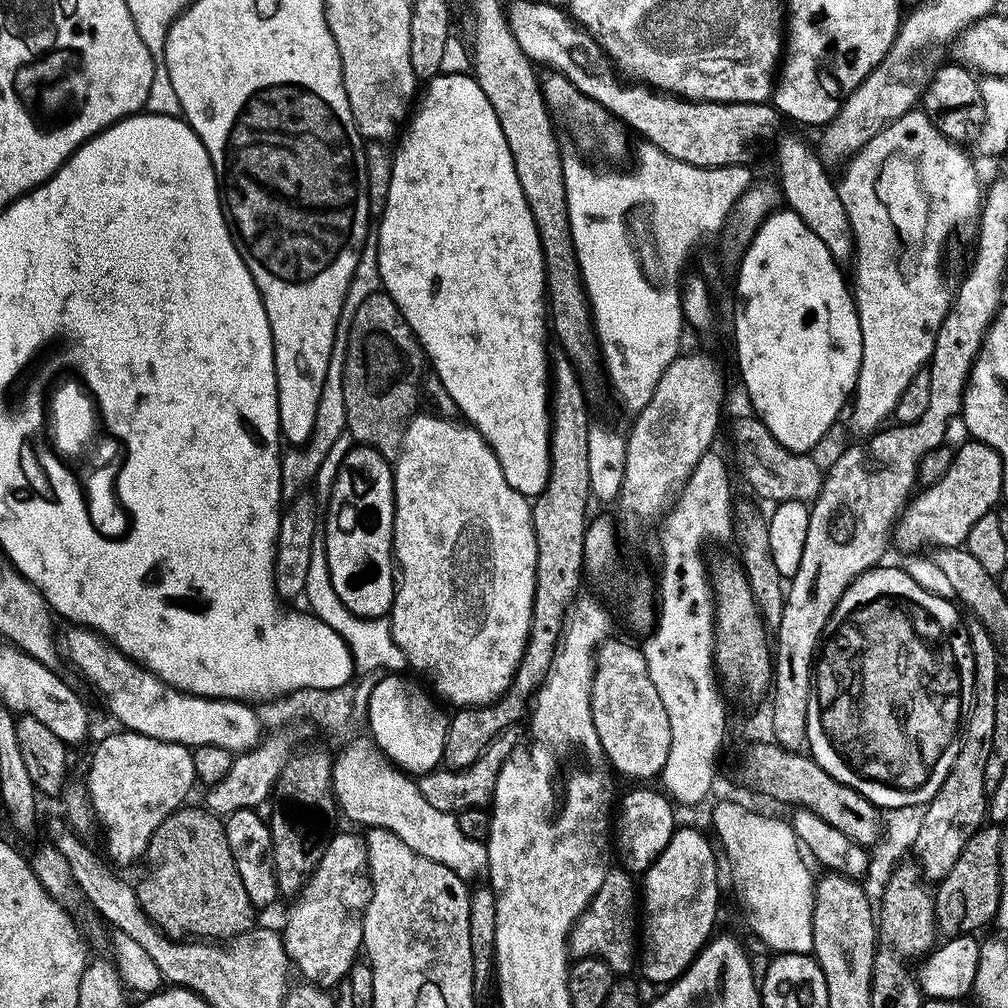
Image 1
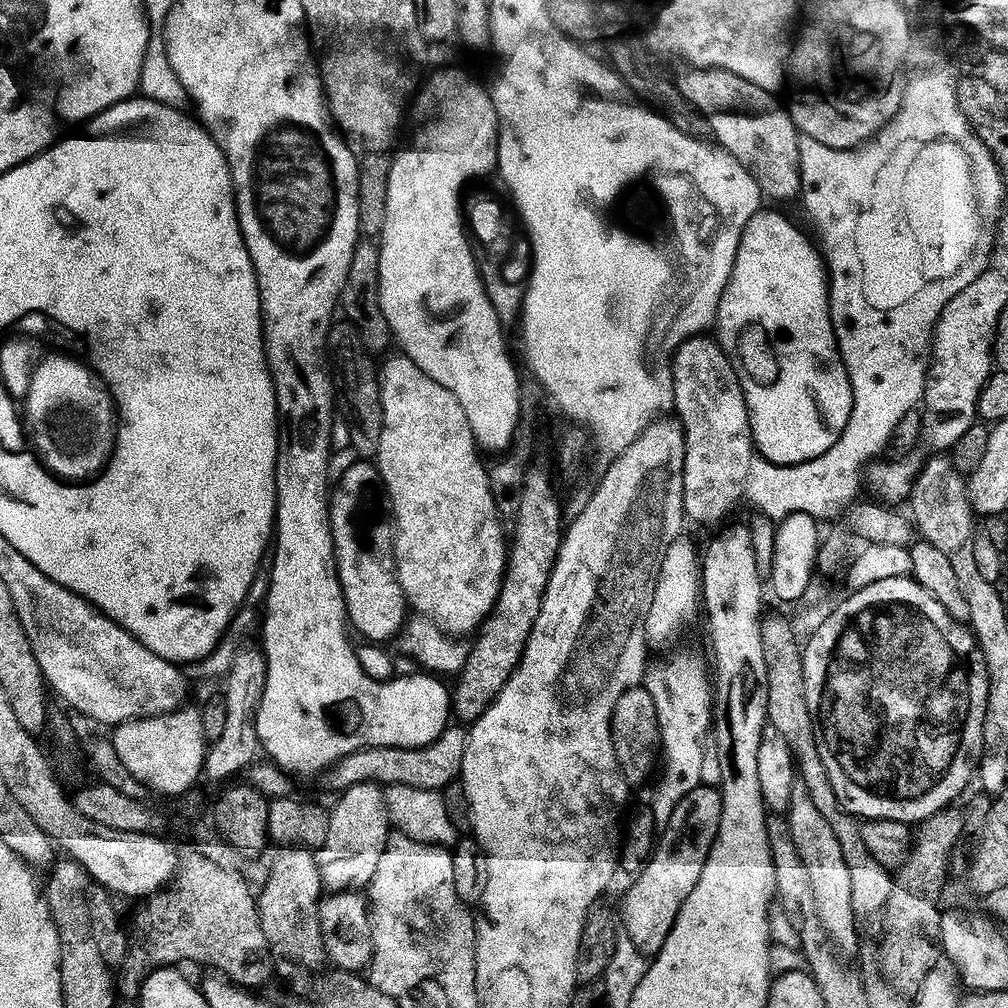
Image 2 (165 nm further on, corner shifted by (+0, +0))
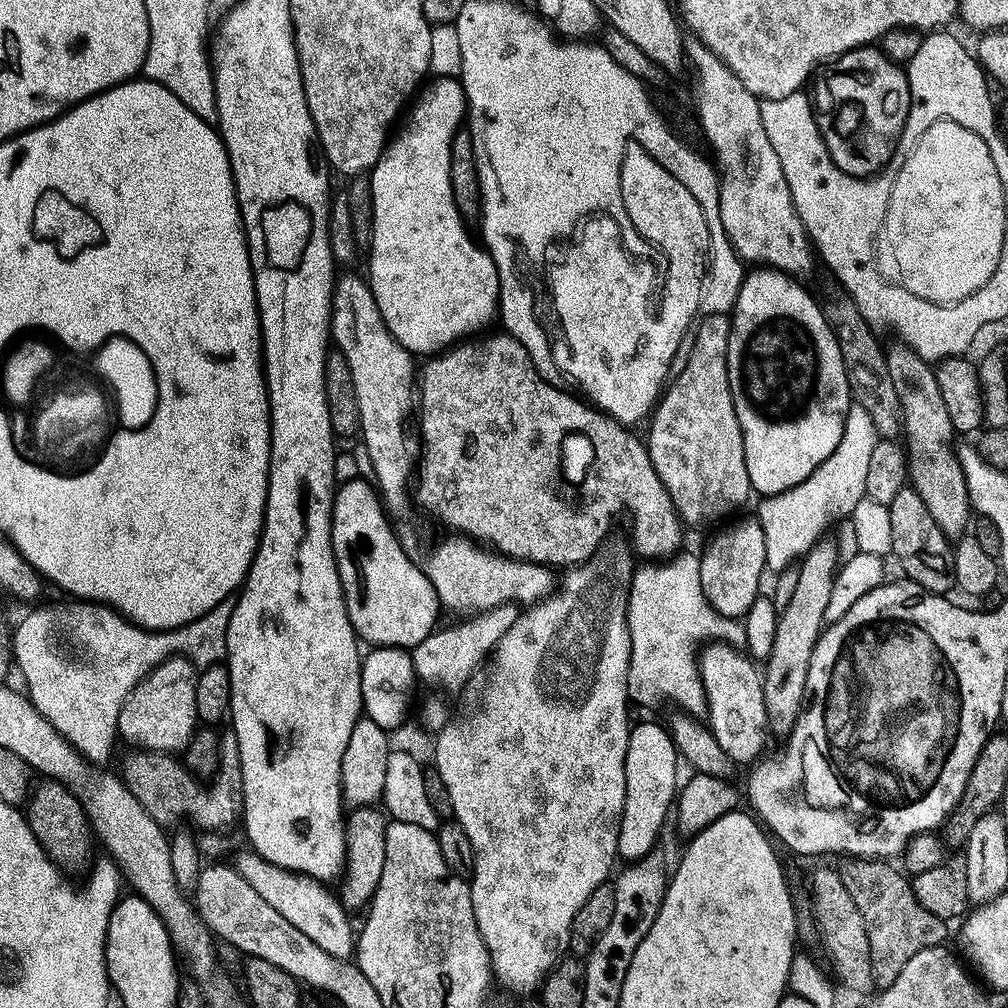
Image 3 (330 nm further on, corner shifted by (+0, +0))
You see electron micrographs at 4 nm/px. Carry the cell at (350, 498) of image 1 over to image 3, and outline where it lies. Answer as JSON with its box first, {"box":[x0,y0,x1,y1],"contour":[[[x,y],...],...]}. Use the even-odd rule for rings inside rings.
{"box":[332,478,442,650],"contour":[[[364,478],[351,480],[339,485],[332,497],[332,549],[342,582],[346,610],[352,628],[365,645],[411,650],[437,627],[436,615],[442,612],[440,599],[436,597],[434,586],[430,578],[426,578],[423,567],[409,557],[400,545],[400,538],[394,531],[394,525],[388,521],[390,516],[379,491],[369,481],[368,484]]]}

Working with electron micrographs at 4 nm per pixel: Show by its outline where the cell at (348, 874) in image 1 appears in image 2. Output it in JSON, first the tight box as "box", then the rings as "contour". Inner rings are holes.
{"box":[315,784,390,894],"contour":[[[355,784],[343,789],[333,806],[332,812],[327,813],[328,825],[324,840],[318,846],[315,853],[316,866],[320,869],[321,885],[326,886],[332,894],[344,894],[349,890],[360,890],[371,885],[374,878],[374,870],[378,866],[378,858],[382,858],[382,850],[386,846],[390,835],[390,821],[388,811],[384,806],[384,788],[378,784]]]}

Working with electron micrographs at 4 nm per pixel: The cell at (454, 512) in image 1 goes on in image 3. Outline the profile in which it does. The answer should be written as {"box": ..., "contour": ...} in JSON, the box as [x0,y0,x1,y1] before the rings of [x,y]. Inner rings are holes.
{"box":[330,274,418,514],"contour":[[[344,274],[337,275],[336,284],[332,287],[332,330],[330,333],[331,343],[334,345],[335,351],[341,352],[346,358],[346,362],[350,366],[350,378],[354,382],[354,398],[356,399],[356,405],[358,406],[358,414],[360,415],[360,431],[359,435],[362,437],[362,448],[363,451],[368,451],[368,460],[372,463],[372,472],[376,475],[376,480],[374,479],[375,487],[378,489],[381,497],[382,503],[389,513],[395,514],[395,512],[400,512],[404,507],[407,506],[408,500],[404,497],[404,487],[409,484],[414,476],[414,465],[418,460],[418,440],[415,435],[412,436],[408,433],[408,415],[413,415],[414,412],[414,381],[418,376],[418,368],[414,363],[412,365],[412,360],[414,361],[413,353],[407,352],[407,350],[397,342],[394,338],[394,334],[390,334],[390,330],[386,326],[386,322],[382,318],[382,314],[378,310],[376,305],[376,299],[372,293],[371,287],[366,283],[365,277],[360,276],[344,276]]]}

